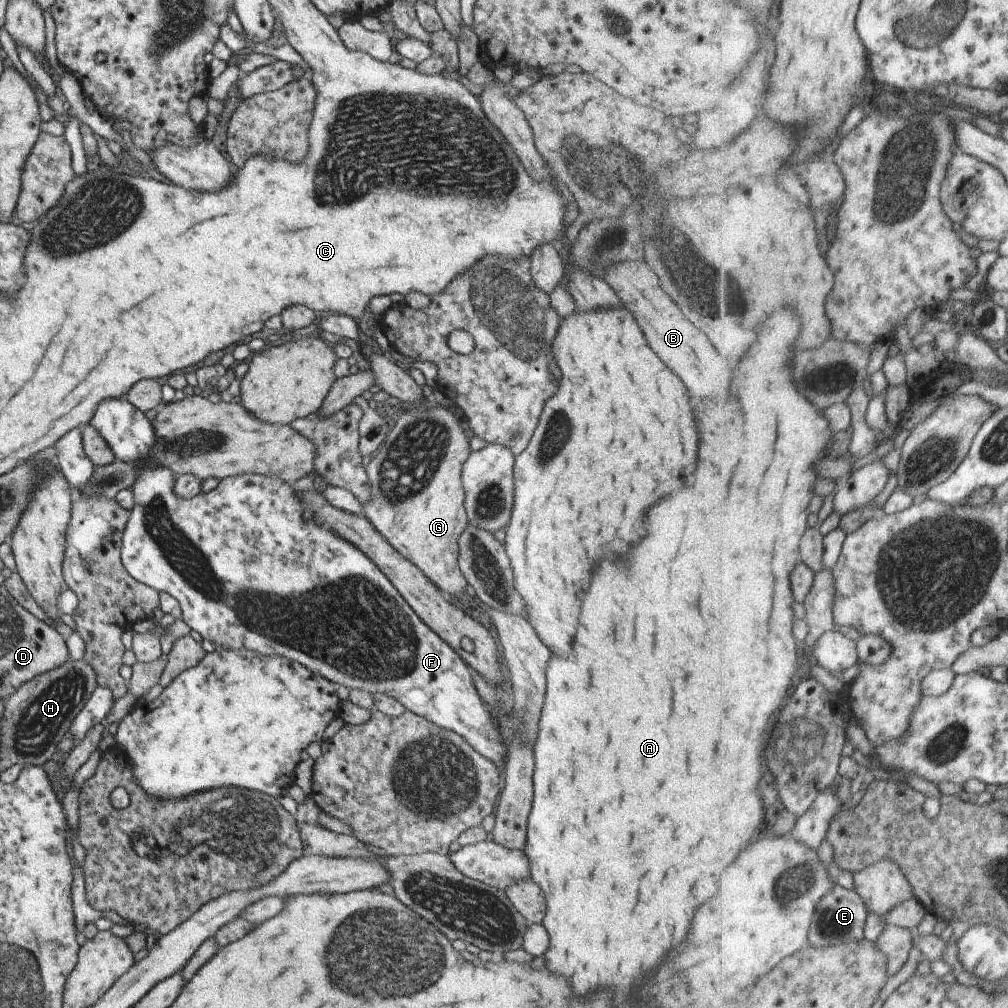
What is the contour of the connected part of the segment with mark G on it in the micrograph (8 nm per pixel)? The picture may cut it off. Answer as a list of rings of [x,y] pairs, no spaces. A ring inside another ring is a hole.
[[[422,400],[396,418],[394,426],[372,455],[365,472],[370,482],[370,499],[362,504],[363,516],[399,553],[412,562],[450,600],[461,599],[467,584],[458,567],[458,538],[467,526],[464,490],[460,481],[462,464],[471,452],[461,420],[445,407],[424,408]]]

